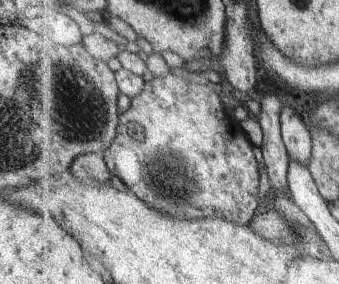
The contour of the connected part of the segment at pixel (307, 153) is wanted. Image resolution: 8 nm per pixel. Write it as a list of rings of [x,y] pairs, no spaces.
[[[283,106],[281,115],[282,137],[291,159],[309,166],[312,157],[312,132],[305,116],[299,116],[293,108]]]

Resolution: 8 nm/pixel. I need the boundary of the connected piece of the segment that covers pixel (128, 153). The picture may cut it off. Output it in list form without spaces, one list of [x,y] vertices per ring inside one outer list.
[[[172,73],[165,76],[147,77],[143,92],[134,96],[131,99],[130,107],[119,115],[120,123],[116,130],[114,142],[103,152],[105,162],[108,164],[112,174],[117,176],[121,182],[125,182],[129,186],[129,190],[133,190],[137,194],[137,198],[141,198],[149,208],[153,208],[153,210],[157,210],[157,212],[161,212],[165,216],[179,218],[179,220],[183,221],[225,219],[235,225],[249,225],[253,220],[253,214],[258,212],[257,208],[259,208],[259,170],[257,170],[257,158],[253,154],[254,145],[243,134],[238,121],[231,119],[223,107],[223,103],[221,103],[221,98],[219,97],[219,90],[212,84],[193,83],[193,81],[187,81],[185,78],[180,79],[179,76],[175,76]]]

